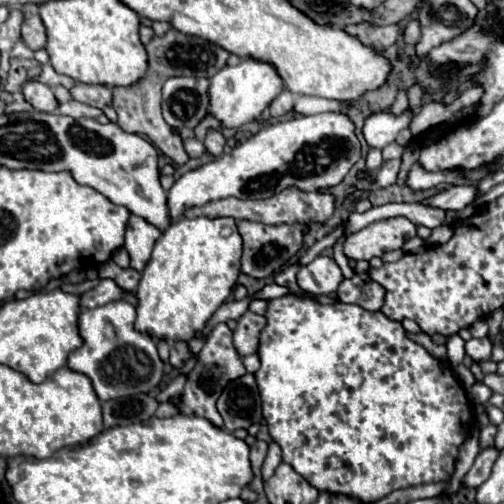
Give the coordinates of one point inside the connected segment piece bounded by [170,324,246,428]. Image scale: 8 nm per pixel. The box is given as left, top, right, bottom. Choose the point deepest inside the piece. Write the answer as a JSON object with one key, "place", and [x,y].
{"place":[217,364]}

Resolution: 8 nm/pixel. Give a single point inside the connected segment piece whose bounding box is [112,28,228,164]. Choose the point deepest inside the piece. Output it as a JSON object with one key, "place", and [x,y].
{"place":[138,107]}

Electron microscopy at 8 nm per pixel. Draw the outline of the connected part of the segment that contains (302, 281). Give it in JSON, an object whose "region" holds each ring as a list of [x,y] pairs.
{"region":[[[316,256],[310,264],[298,270],[296,282],[300,290],[310,294],[332,294],[344,280],[338,264],[328,256]]]}

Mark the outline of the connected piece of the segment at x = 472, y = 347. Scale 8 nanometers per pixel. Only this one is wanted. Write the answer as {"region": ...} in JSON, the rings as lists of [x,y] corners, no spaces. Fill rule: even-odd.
{"region":[[[470,338],[464,346],[466,354],[480,362],[480,360],[490,360],[490,352],[492,352],[492,342],[488,338]]]}

